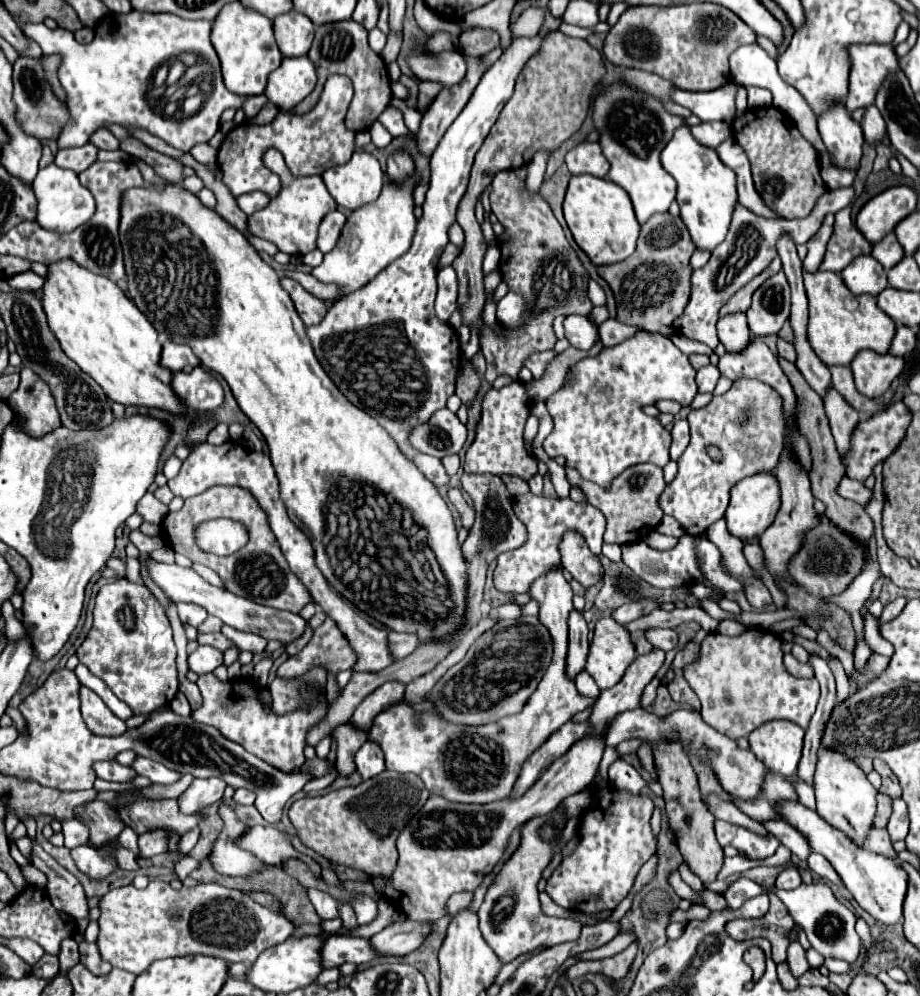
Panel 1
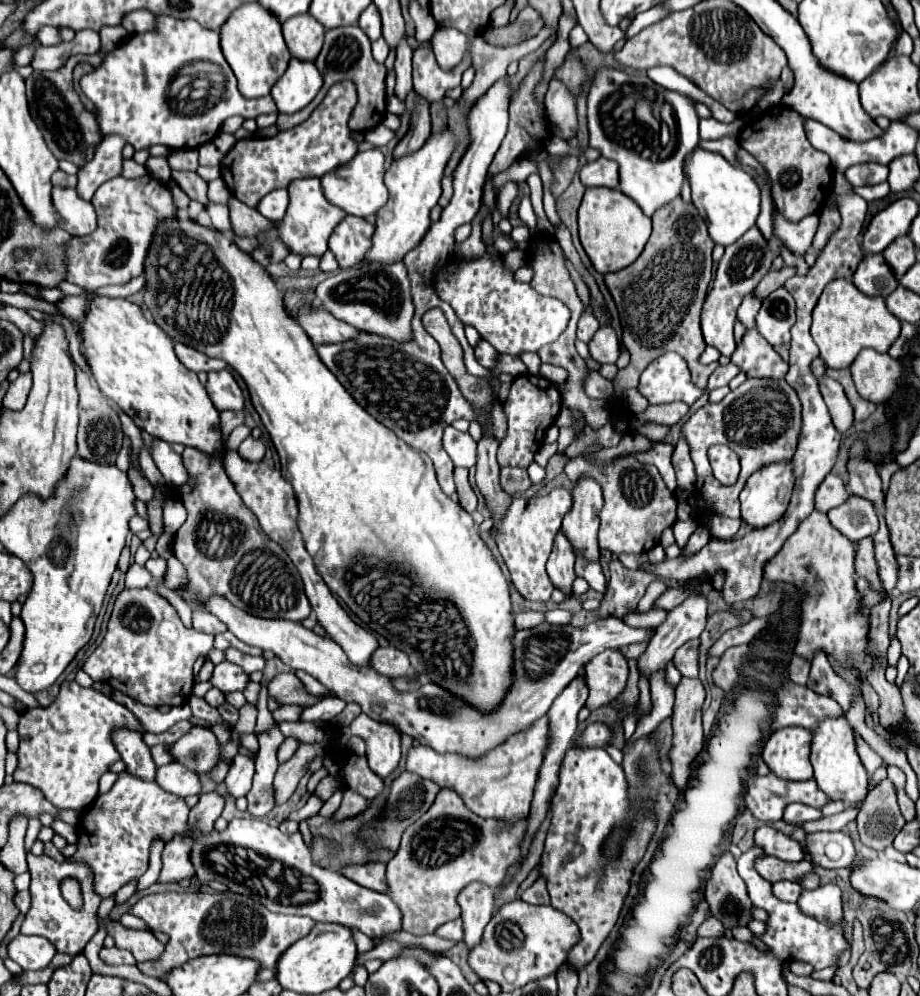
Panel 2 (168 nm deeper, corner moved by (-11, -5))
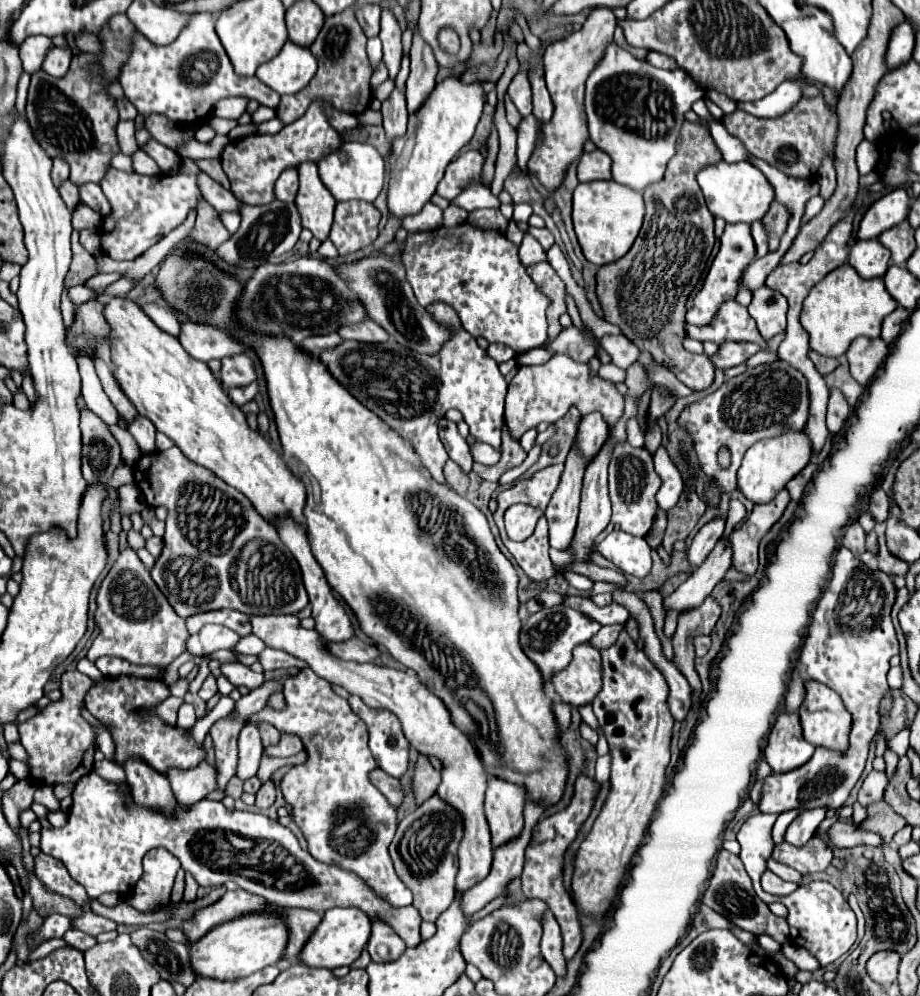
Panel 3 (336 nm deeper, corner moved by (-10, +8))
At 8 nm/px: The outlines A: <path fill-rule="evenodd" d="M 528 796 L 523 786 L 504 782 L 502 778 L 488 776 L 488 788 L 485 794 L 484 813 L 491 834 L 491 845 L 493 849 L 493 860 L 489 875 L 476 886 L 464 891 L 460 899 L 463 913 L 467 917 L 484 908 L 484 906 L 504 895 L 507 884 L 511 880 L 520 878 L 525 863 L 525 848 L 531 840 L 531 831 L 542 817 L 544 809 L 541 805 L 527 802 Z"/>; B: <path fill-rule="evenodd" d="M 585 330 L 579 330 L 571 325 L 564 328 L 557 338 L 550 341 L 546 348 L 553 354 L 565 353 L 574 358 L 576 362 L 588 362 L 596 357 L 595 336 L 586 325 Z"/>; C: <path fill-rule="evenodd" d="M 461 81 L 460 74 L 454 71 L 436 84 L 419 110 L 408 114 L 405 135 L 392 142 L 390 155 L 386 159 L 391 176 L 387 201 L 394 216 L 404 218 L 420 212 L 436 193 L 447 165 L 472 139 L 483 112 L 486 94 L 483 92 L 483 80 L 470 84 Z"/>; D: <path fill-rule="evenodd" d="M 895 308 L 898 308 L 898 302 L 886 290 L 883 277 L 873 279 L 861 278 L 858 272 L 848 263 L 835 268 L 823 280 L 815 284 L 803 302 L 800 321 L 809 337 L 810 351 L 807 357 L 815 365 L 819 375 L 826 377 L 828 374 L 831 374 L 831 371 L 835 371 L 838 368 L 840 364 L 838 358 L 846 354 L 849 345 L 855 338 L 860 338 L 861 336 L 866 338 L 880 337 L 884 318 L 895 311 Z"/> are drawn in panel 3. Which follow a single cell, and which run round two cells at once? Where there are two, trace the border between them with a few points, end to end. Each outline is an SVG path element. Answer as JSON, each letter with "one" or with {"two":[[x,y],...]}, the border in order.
{"A":{"two":[[527,802],[523,809],[523,826],[520,834],[494,848]]},"B":"one","C":"one","D":{"two":[[810,351],[814,350],[822,355],[837,359]]}}

